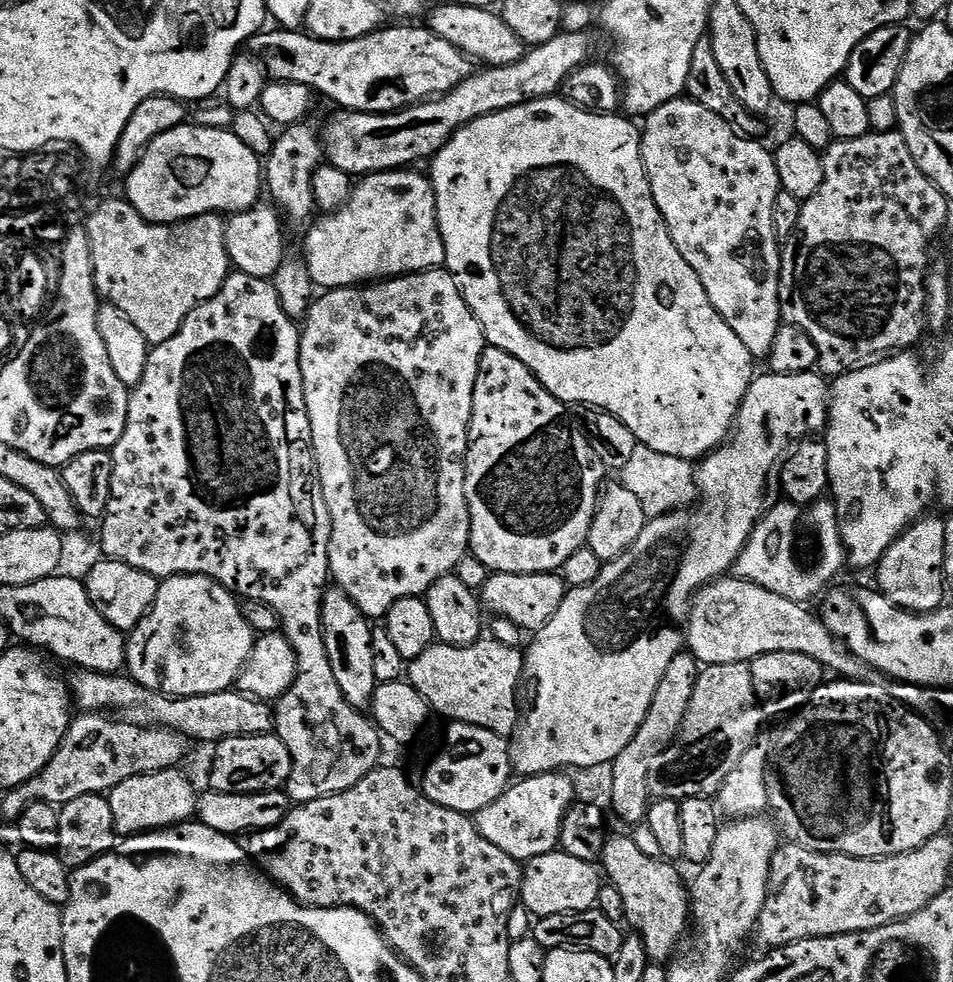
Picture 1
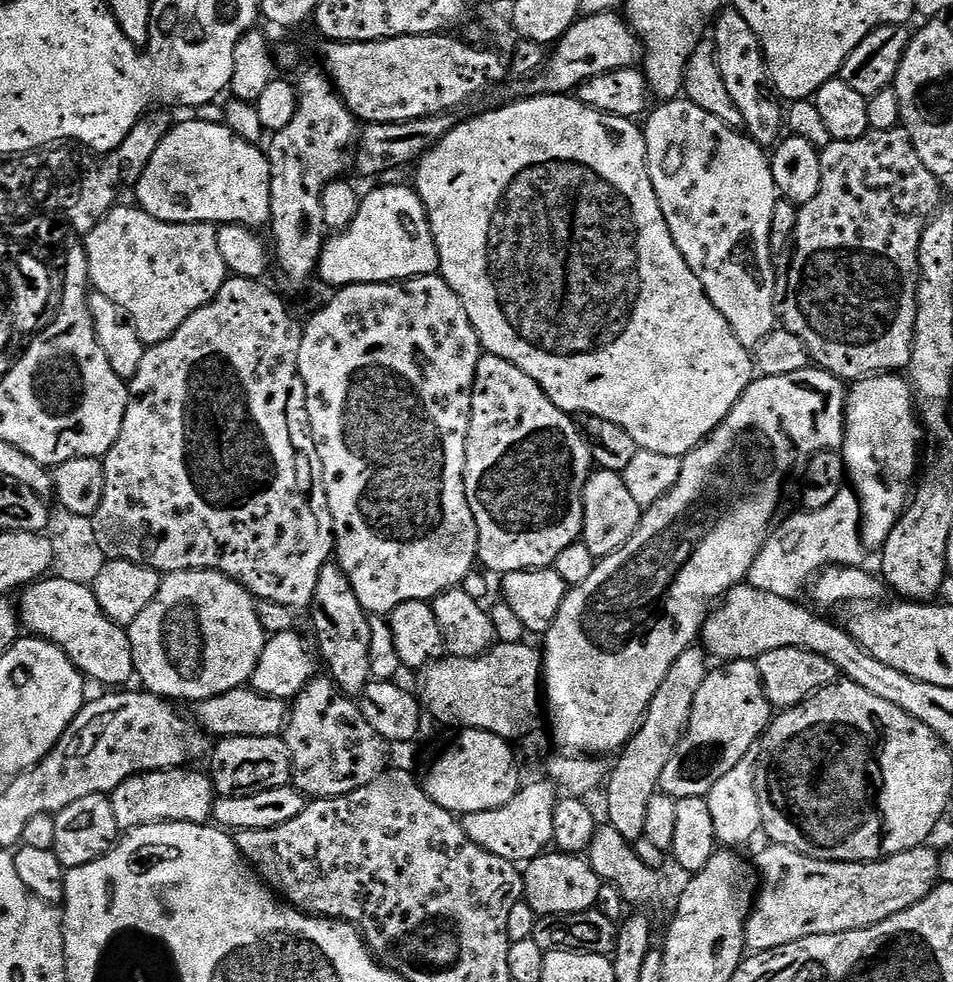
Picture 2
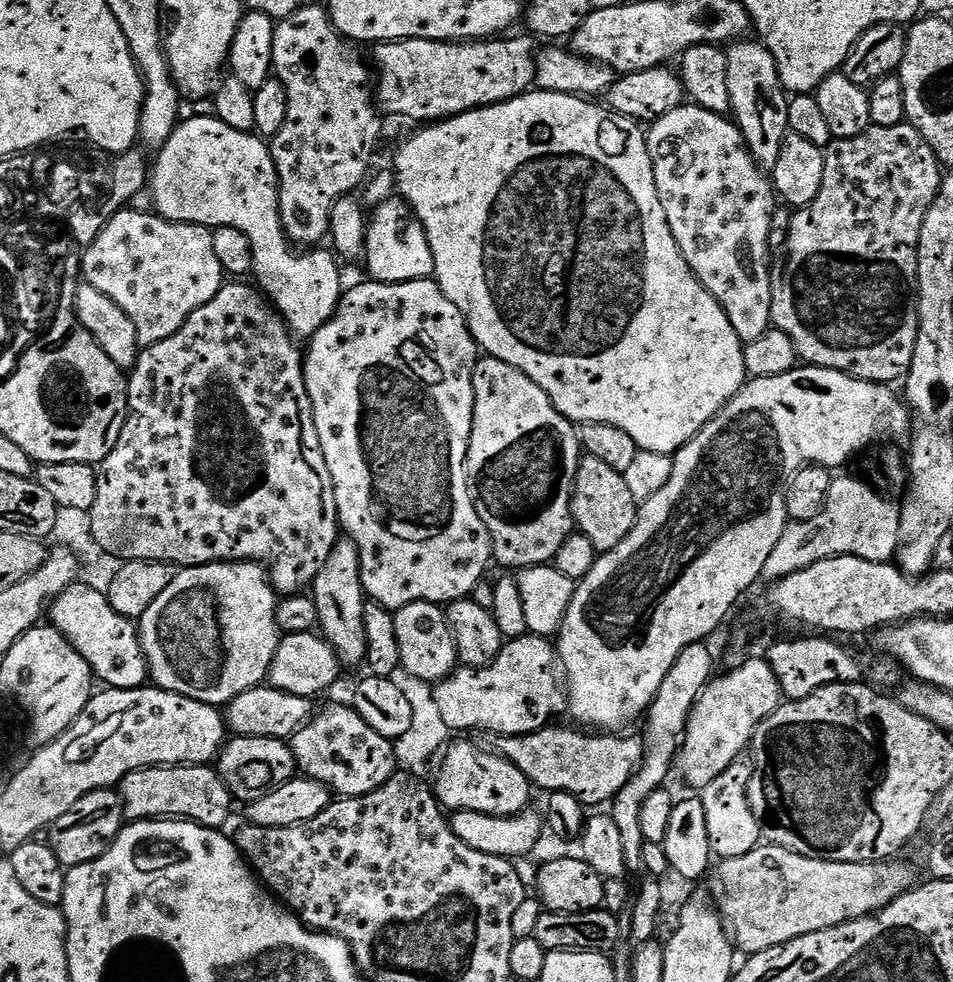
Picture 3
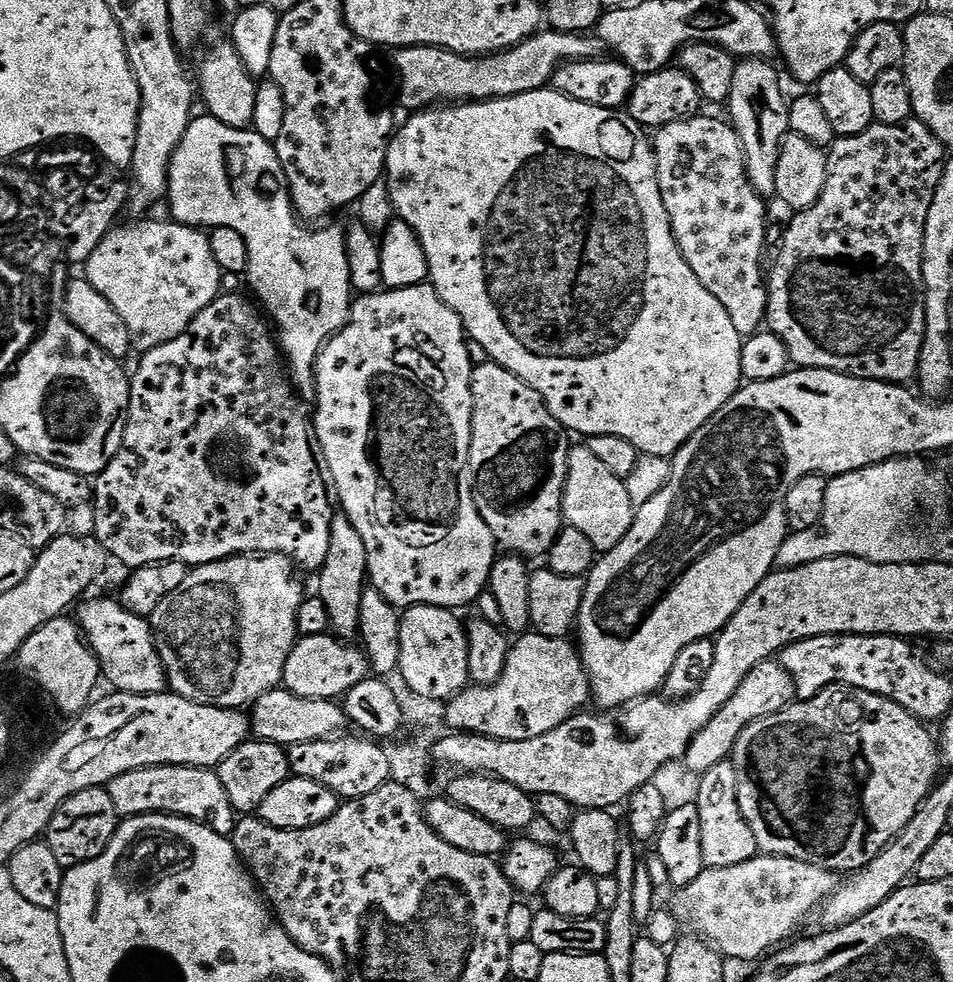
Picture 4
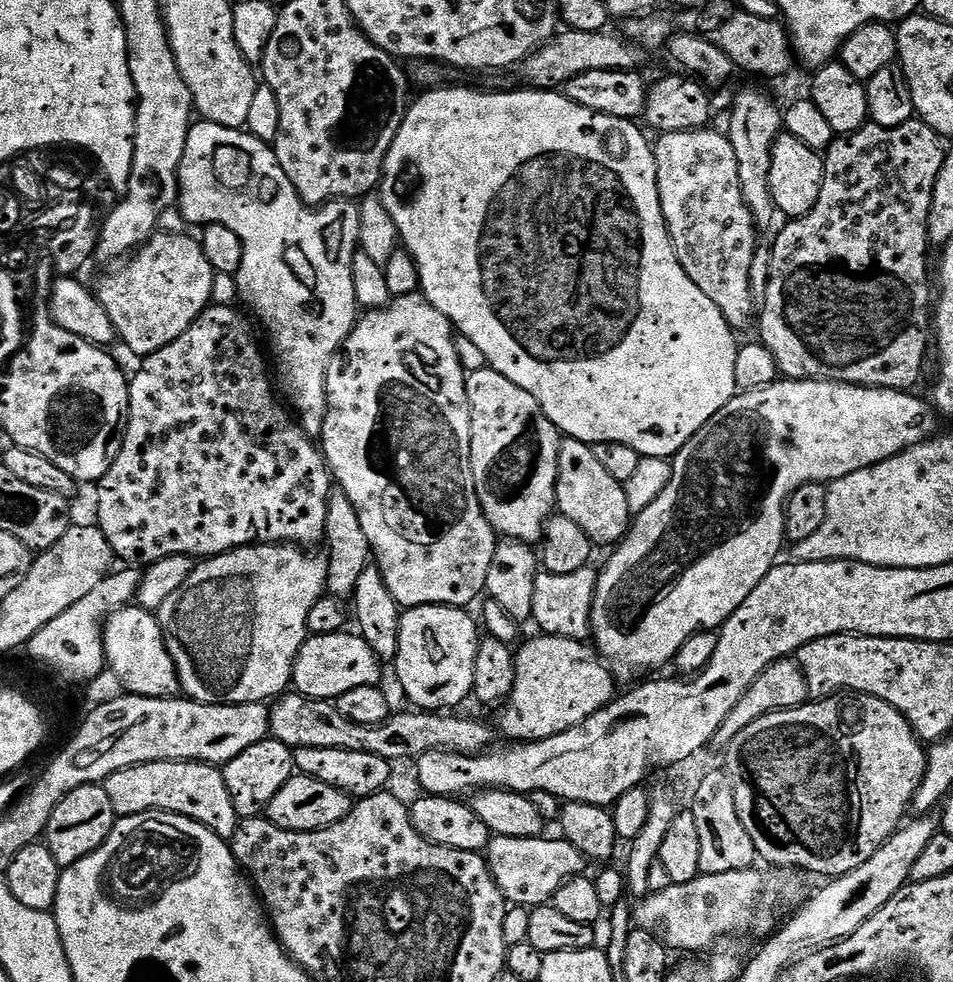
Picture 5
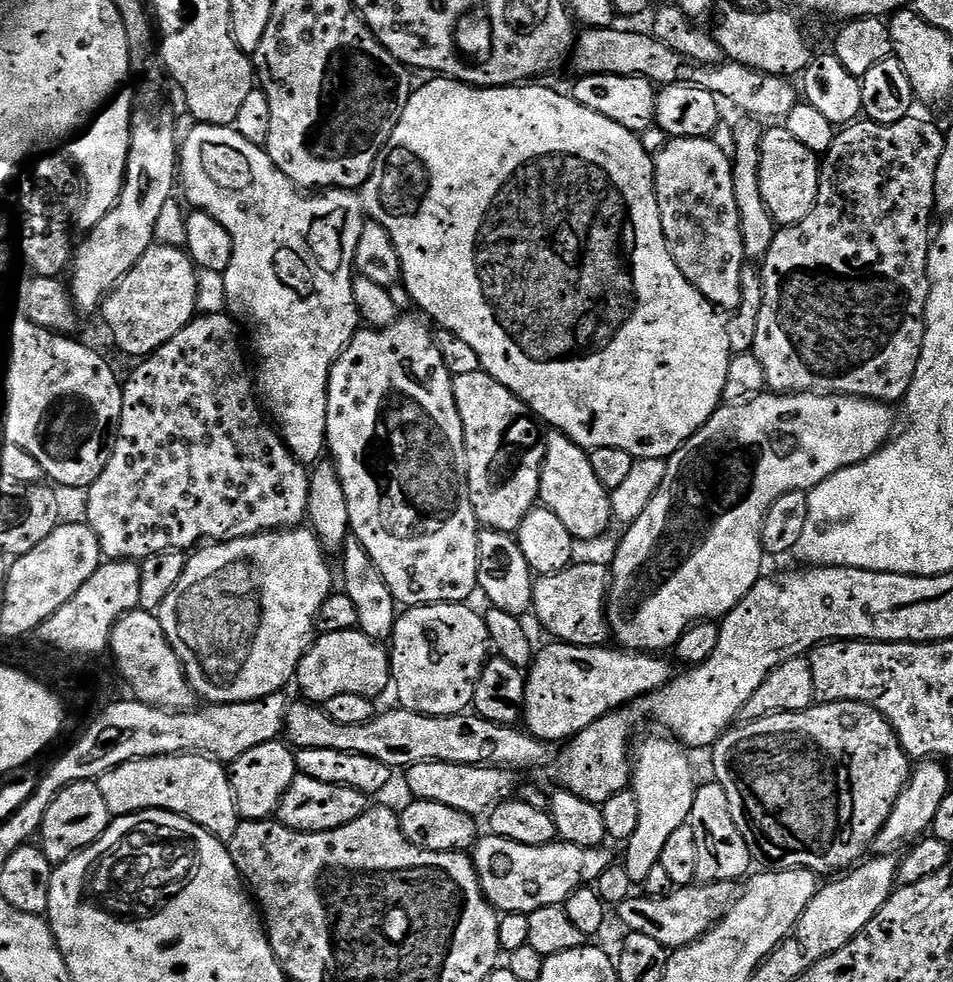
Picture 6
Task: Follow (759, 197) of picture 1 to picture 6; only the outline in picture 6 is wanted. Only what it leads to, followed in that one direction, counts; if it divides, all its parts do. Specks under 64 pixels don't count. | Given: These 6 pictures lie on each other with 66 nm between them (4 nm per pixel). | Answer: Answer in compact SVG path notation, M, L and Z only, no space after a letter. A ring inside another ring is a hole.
M681 136L669 139L668 145L654 156L656 169L654 170L654 182L656 183L656 197L658 198L658 210L662 218L662 230L666 234L666 242L668 249L672 252L674 262L678 266L678 270L682 270L682 274L687 280L702 293L710 303L715 304L717 309L736 308L744 300L744 264L746 265L746 257L744 255L744 242L742 240L742 222L738 212L738 198L734 192L734 174L732 173L733 157L724 153L724 148L720 144L715 144L715 139L703 136L702 138L682 138Z

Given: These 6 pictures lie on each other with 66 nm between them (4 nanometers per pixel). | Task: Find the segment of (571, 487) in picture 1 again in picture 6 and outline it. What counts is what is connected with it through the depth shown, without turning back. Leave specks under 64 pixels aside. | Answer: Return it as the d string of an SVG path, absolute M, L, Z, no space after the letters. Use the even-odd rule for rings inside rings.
M457 371L452 378L468 451L470 498L484 528L515 533L540 499L546 432L531 408L489 372Z

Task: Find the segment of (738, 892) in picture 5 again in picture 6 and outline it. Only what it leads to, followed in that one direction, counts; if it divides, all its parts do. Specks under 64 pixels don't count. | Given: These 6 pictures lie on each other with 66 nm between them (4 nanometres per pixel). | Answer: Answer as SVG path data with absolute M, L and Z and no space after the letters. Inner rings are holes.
M695 883L686 888L676 888L667 896L636 894L631 900L619 904L618 912L628 932L647 934L649 938L662 942L664 948L675 950L693 944L698 937L710 931L713 924L724 919L734 899L732 890L732 884Z

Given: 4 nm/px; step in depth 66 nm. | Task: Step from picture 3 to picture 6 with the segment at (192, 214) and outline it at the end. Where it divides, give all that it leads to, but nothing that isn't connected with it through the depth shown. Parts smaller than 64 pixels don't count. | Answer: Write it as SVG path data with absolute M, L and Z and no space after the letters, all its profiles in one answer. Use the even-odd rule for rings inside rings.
M197 123L195 125L196 129L193 130L192 133L189 134L188 137L183 137L182 147L180 149L180 174L179 179L182 181L182 192L185 192L188 195L188 200L193 209L199 210L201 212L210 213L218 222L222 222L222 226L226 226L226 230L230 230L230 234L234 238L234 258L230 262L230 266L227 270L222 273L224 278L224 287L228 289L228 295L231 297L233 301L237 300L238 303L241 304L242 307L245 308L246 311L252 315L252 320L254 323L260 327L260 332L264 336L260 336L256 340L256 356L260 359L260 372L258 368L258 388L262 393L263 399L267 401L269 400L269 404L266 404L267 411L270 413L271 419L275 421L278 425L278 431L281 436L284 437L284 441L287 444L288 448L291 449L292 453L296 458L300 461L301 464L305 466L312 466L317 463L321 459L320 456L325 454L326 449L328 448L328 421L329 421L329 380L332 374L332 367L336 364L336 359L343 354L346 349L348 349L348 343L351 342L352 339L356 336L357 332L361 331L362 328L362 317L360 314L360 307L356 304L356 298L354 296L354 290L356 286L356 281L354 279L354 268L351 263L344 264L344 260L351 261L354 256L353 249L351 247L344 248L344 211L348 208L348 196L349 193L344 190L320 190L315 194L309 194L307 191L301 190L297 188L294 182L290 182L290 178L286 174L282 174L282 170L270 159L267 151L261 145L255 144L254 142L250 142L250 138L246 138L242 134L238 134L236 132L235 127L225 126L223 124L201 124Z

